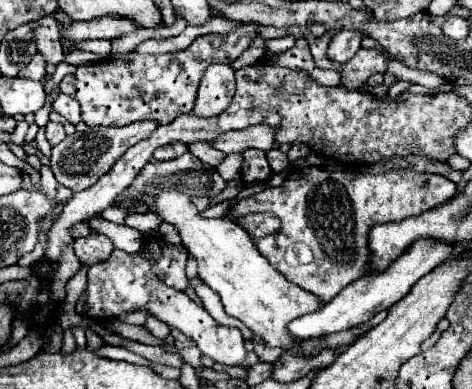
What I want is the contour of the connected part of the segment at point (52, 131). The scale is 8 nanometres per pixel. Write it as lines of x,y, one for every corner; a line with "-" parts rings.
48,122
46,124
46,140
50,142
50,146
56,146
58,142
64,140
64,126
56,124
56,122

